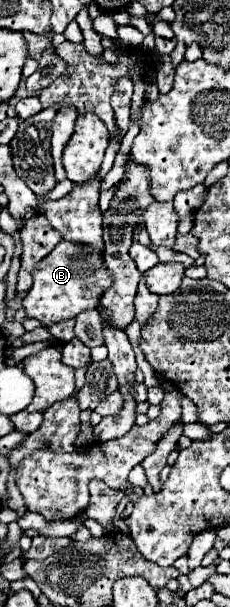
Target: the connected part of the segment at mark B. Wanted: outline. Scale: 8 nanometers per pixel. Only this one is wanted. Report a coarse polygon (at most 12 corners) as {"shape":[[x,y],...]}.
{"shape":[[61,241],[23,299],[43,327],[97,307],[109,273],[97,251]]}

